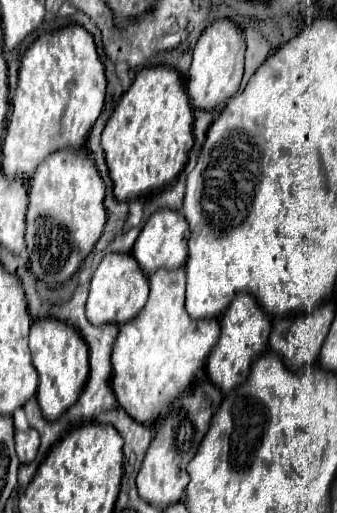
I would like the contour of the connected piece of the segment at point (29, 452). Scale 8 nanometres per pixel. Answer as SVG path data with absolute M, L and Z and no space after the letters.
M34 428L26 432L16 430L16 454L22 464L30 464L36 458L38 446L40 446L40 436Z

